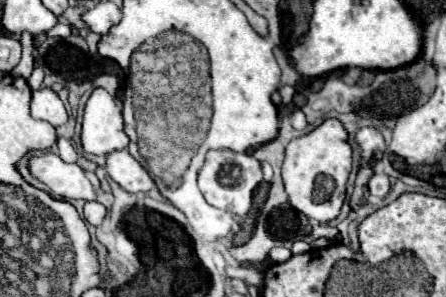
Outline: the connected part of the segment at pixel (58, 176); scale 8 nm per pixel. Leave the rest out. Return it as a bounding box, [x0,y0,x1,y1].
[29,152,95,200]

